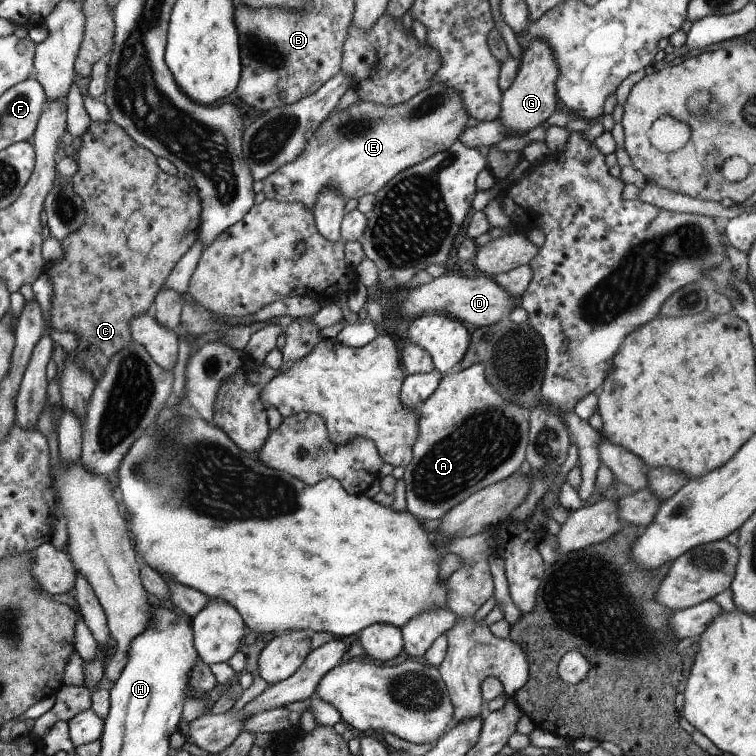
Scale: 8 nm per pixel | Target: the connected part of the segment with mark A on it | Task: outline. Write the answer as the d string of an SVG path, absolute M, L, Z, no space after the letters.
M476 363L468 368L456 368L449 373L446 373L438 388L426 399L426 402L422 404L417 410L421 416L419 420L419 437L413 446L413 459L408 466L405 466L405 473L403 478L406 483L406 506L414 516L417 516L419 520L438 520L441 519L446 513L450 512L455 506L463 503L466 499L469 499L473 494L478 491L484 490L490 485L496 484L496 482L504 480L506 477L518 472L520 464L526 459L526 447L529 443L529 416L532 412L532 407L525 407L519 405L514 401L508 400L506 396L502 396L492 384L488 382L485 373L485 364Z

